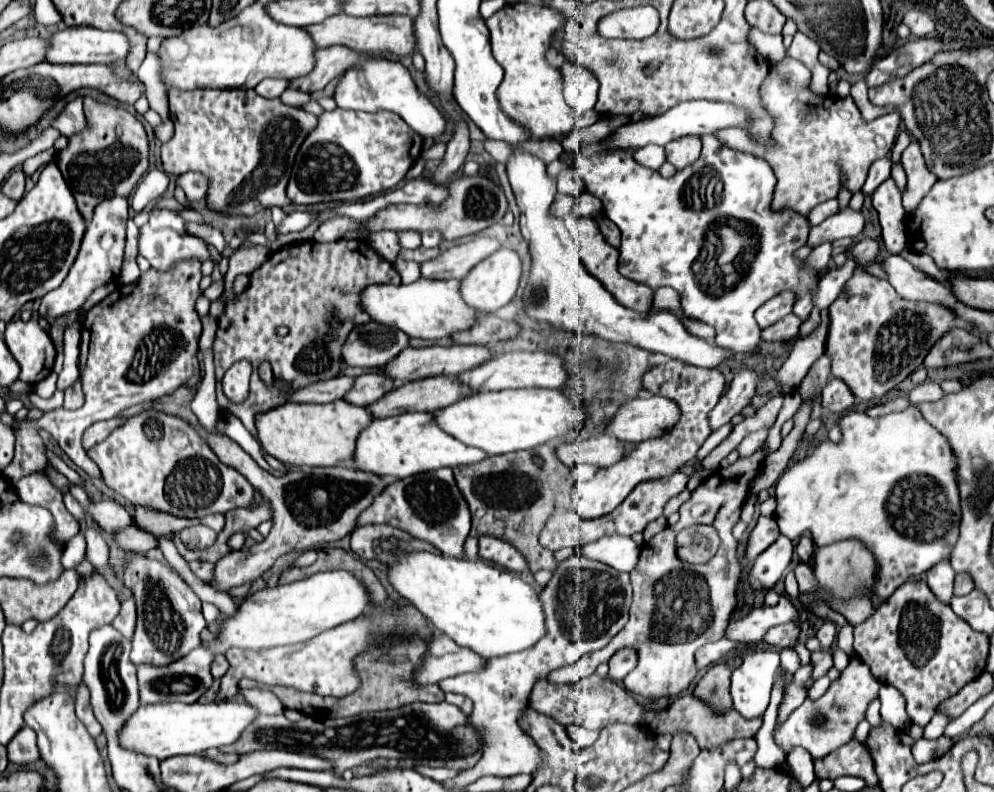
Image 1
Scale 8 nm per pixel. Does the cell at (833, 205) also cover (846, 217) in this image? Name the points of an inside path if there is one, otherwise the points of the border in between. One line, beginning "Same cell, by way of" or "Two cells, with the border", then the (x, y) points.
Two cells, with the border (811, 227), (822, 224), (826, 218), (836, 214), (840, 207)

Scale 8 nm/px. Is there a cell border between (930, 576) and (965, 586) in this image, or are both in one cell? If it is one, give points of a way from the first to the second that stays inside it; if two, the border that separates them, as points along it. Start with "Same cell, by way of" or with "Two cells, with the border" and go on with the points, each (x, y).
Two cells, with the border (955, 595), (953, 591), (953, 585), (955, 582), (955, 577), (957, 575)

